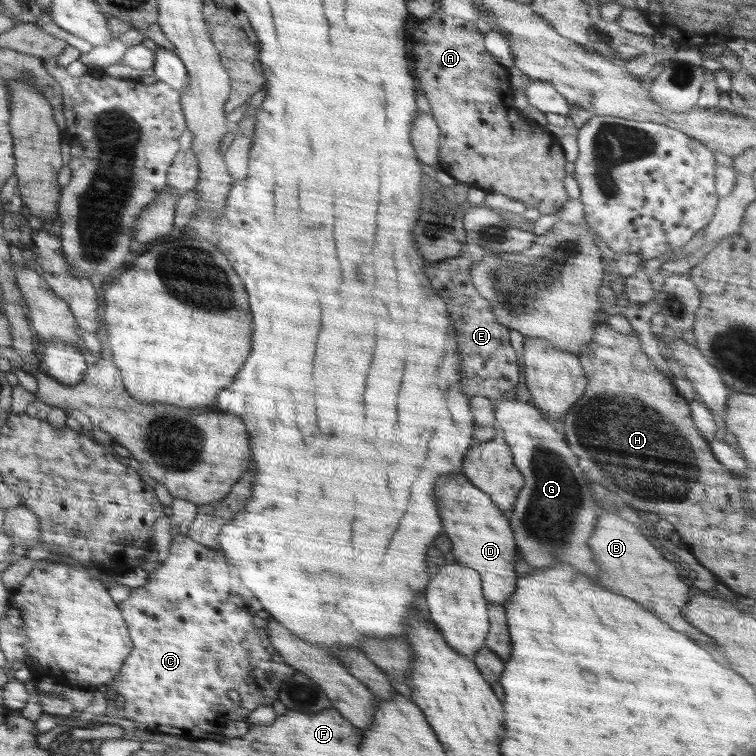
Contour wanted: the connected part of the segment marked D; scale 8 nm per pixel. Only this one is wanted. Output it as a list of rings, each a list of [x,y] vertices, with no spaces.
[[[452,474],[452,478],[444,478],[444,482],[438,482],[438,506],[440,506],[440,518],[444,522],[444,532],[448,534],[452,542],[452,554],[460,566],[477,570],[481,576],[483,597],[487,602],[504,604],[515,591],[517,574],[515,571],[516,558],[518,558],[517,544],[509,519],[499,509],[488,494],[472,486],[464,474]]]

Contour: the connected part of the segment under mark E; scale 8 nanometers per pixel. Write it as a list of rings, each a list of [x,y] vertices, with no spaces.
[[[465,254],[438,261],[426,267],[425,274],[428,277],[430,286],[444,299],[446,308],[451,318],[452,324],[458,334],[459,357],[462,358],[461,376],[464,380],[459,384],[460,390],[468,396],[484,396],[494,401],[501,400],[502,396],[508,390],[516,387],[520,382],[520,367],[521,357],[510,345],[509,328],[501,325],[494,316],[492,307],[489,302],[475,289],[471,281],[471,268],[475,262]]]

